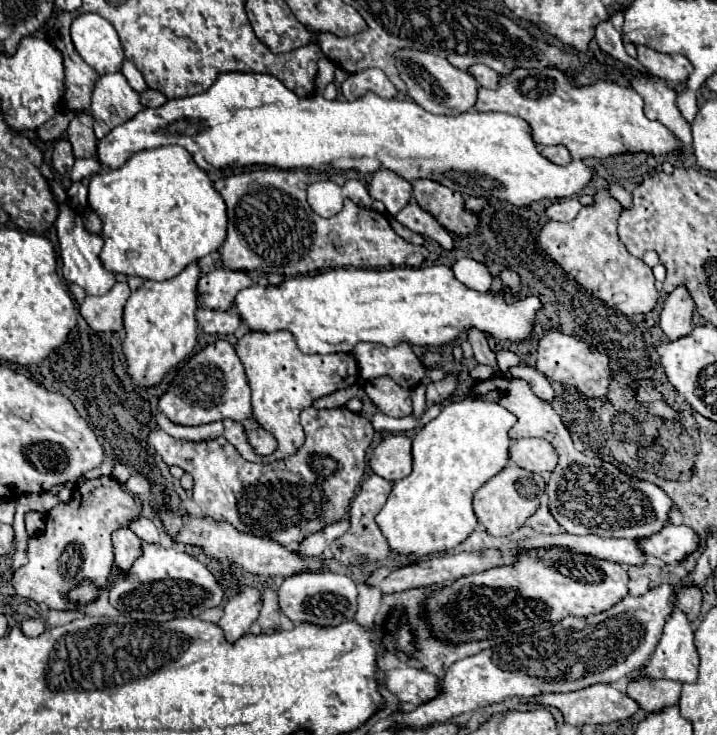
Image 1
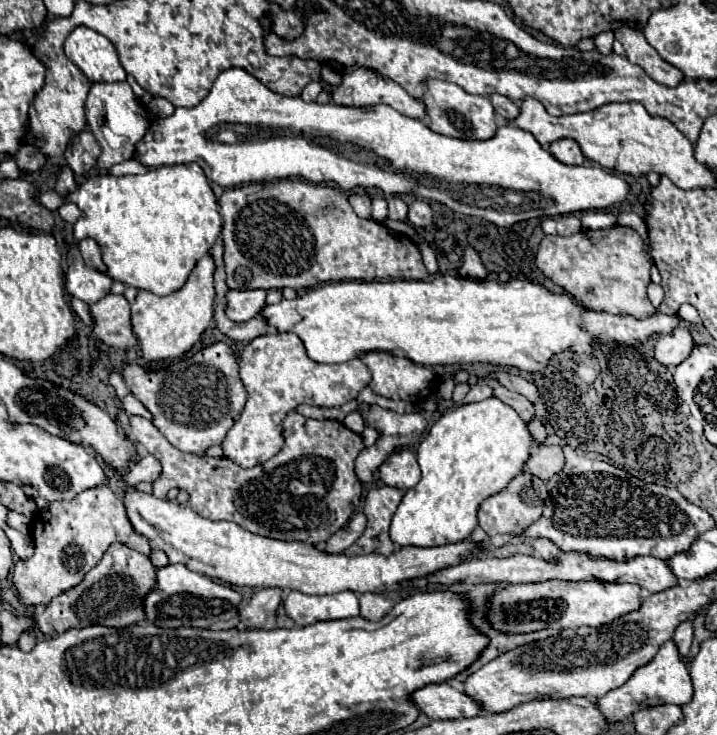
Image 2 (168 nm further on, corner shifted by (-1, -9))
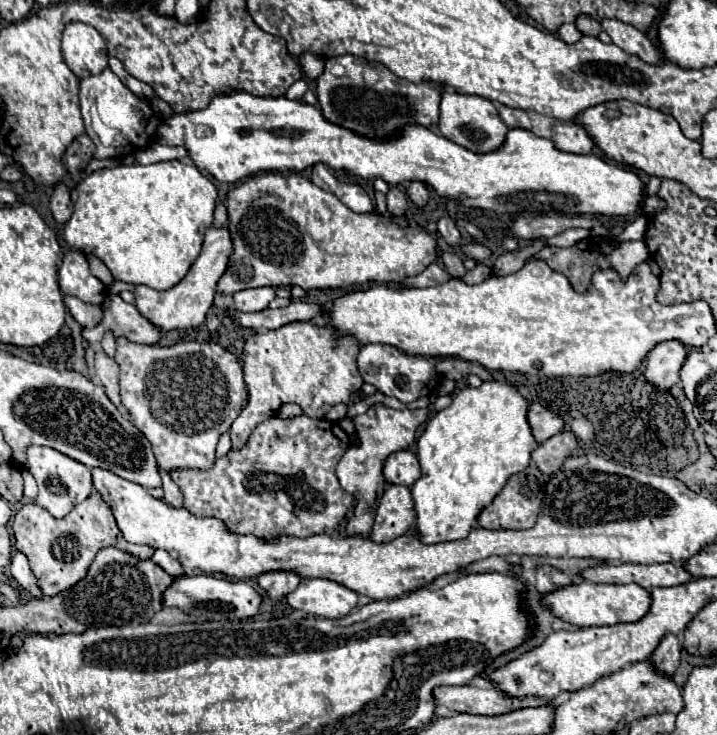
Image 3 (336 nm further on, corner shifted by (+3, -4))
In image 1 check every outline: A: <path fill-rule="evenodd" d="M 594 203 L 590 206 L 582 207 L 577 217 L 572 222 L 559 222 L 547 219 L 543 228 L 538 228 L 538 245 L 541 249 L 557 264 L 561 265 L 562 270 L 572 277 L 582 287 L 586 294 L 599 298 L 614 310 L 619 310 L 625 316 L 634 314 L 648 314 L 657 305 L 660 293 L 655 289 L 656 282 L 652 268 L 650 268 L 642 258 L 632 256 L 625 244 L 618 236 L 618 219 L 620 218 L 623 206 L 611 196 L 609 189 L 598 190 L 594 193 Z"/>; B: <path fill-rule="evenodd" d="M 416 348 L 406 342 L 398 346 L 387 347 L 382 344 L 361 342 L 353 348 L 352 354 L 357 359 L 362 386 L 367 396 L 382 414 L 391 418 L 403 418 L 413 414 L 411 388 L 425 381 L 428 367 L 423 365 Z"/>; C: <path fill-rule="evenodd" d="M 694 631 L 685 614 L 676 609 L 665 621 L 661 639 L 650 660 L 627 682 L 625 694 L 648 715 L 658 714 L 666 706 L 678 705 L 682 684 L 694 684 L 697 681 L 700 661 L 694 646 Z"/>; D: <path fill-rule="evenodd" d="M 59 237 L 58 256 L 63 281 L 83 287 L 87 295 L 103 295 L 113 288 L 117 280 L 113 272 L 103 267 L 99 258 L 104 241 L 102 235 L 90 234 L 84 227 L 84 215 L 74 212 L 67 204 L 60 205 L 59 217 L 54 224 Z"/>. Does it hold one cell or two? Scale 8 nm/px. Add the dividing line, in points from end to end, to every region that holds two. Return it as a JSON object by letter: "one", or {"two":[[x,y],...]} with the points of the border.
{"A":"one","B":{"two":[[363,382],[368,379],[387,376],[398,385],[410,391]]},"C":{"two":[[632,678],[636,680],[639,678],[669,679],[682,683]]},"D":"one"}

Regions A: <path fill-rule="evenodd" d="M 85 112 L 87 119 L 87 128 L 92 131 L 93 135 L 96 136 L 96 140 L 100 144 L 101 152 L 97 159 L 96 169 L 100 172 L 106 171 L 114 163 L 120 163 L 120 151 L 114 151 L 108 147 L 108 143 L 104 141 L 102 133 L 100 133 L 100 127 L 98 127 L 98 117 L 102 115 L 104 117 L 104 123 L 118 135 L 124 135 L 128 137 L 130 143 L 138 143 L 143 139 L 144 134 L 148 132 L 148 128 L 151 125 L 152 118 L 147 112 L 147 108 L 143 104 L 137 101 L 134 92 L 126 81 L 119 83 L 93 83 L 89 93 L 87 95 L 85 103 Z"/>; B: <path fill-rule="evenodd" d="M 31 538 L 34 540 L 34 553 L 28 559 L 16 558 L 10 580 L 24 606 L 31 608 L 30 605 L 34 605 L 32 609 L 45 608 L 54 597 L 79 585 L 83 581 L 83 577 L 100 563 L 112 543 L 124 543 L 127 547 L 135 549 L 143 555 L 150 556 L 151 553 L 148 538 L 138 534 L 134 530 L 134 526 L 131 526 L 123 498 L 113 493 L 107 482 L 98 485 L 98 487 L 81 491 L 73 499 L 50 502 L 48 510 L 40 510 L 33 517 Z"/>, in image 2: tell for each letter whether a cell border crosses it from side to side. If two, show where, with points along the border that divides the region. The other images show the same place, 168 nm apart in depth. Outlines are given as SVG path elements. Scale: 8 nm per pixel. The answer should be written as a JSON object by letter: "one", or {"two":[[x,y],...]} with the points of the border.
{"A":"one","B":"one"}

